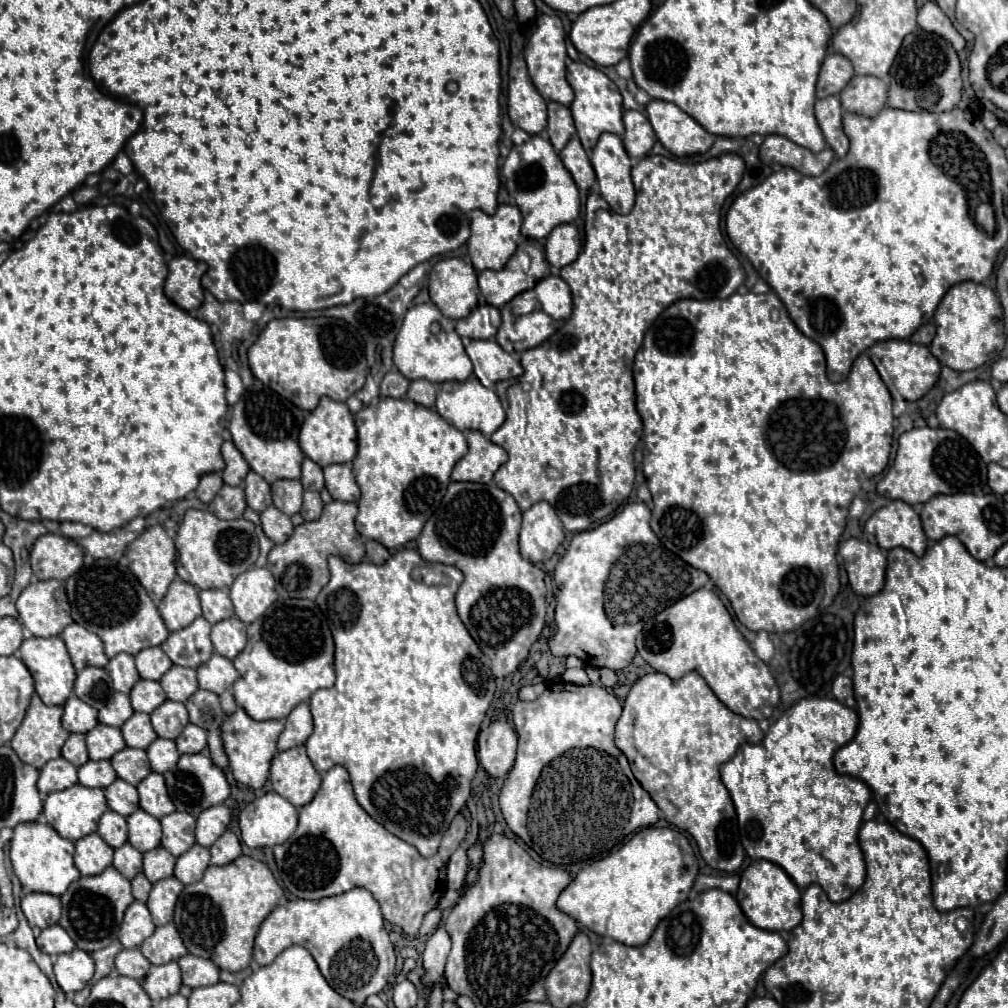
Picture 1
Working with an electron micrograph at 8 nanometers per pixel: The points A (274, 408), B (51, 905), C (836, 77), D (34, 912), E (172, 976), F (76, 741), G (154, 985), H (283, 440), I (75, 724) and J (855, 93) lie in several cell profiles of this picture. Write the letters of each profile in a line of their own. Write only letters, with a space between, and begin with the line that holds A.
A H
B D
C
E G
F
I
J

